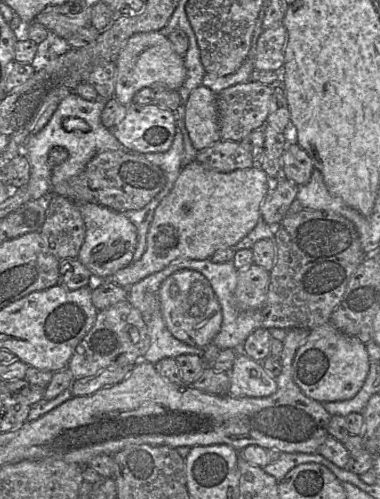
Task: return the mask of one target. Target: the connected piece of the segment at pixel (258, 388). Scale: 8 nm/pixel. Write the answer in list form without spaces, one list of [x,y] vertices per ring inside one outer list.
[[[238,351],[230,375],[229,394],[236,398],[269,397],[277,391],[276,379],[272,378],[262,363]]]

